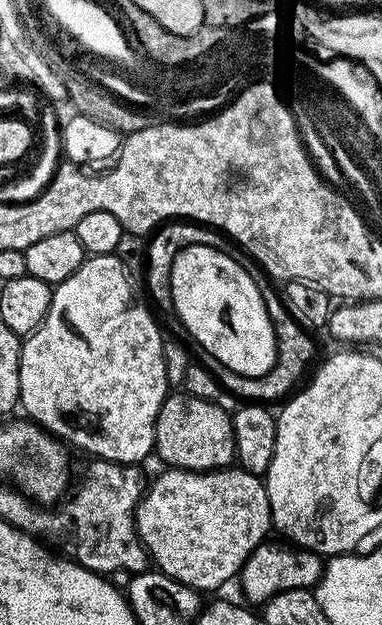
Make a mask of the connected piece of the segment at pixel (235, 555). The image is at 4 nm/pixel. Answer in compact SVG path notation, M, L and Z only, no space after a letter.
M238 466L216 468L213 472L190 472L168 467L155 481L150 481L137 513L139 538L154 567L177 582L196 590L219 588L240 575L243 564L272 531L269 494L260 477Z

